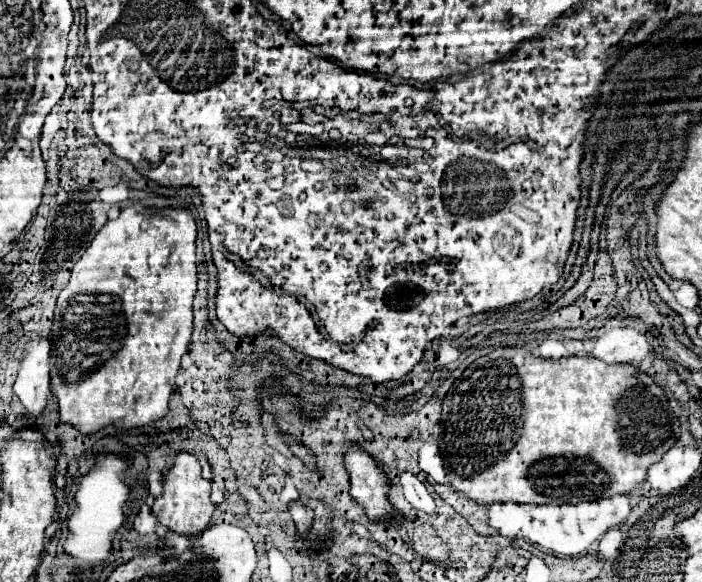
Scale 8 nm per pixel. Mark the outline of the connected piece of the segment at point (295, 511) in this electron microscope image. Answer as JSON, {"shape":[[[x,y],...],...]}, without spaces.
{"shape":[[[292,502],[292,504],[290,504],[290,514],[292,514],[294,522],[296,522],[296,528],[298,528],[302,534],[312,526],[312,510],[306,508],[306,506],[302,506],[300,502]]]}

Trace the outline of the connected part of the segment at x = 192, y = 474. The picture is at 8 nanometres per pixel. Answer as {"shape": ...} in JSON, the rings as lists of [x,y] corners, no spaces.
{"shape":[[[180,452],[176,456],[174,466],[170,468],[170,472],[168,472],[168,476],[164,480],[164,494],[154,500],[152,514],[170,532],[192,536],[192,534],[200,534],[200,532],[204,532],[208,528],[214,508],[216,506],[210,500],[210,482],[202,478],[200,462],[192,454]]]}

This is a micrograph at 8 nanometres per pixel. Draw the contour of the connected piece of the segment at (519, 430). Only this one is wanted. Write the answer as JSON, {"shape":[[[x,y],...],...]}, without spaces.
{"shape":[[[512,346],[512,348],[496,348],[494,352],[478,358],[472,362],[464,374],[454,382],[450,392],[444,398],[442,406],[442,434],[440,434],[440,452],[444,456],[444,468],[448,474],[448,482],[454,486],[456,492],[484,502],[526,502],[526,504],[578,504],[588,500],[602,500],[614,494],[628,494],[636,488],[636,484],[646,480],[646,472],[652,464],[656,464],[676,442],[674,422],[676,416],[668,406],[666,392],[644,372],[636,370],[634,366],[624,364],[606,364],[602,360],[584,356],[560,358],[560,360],[544,360],[528,352],[526,348]]]}

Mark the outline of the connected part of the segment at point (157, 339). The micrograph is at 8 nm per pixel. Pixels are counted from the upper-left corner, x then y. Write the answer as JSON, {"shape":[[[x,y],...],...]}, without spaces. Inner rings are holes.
{"shape":[[[132,204],[120,212],[116,220],[108,220],[102,230],[94,236],[92,244],[84,252],[84,256],[74,264],[72,278],[68,286],[60,292],[58,304],[54,310],[54,324],[50,330],[50,348],[52,348],[52,368],[50,380],[52,380],[52,392],[58,398],[60,406],[60,422],[72,424],[78,428],[80,434],[88,436],[94,434],[108,424],[114,424],[122,430],[142,428],[148,426],[168,412],[168,402],[174,392],[174,378],[180,370],[180,358],[188,352],[190,346],[190,334],[192,334],[192,298],[196,294],[196,224],[188,210],[164,210],[162,214],[156,214],[150,208],[144,208],[142,204]]]}

